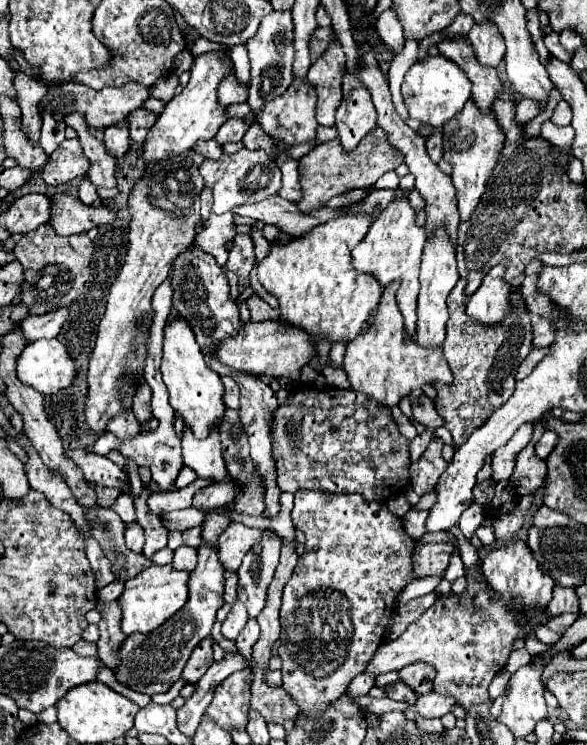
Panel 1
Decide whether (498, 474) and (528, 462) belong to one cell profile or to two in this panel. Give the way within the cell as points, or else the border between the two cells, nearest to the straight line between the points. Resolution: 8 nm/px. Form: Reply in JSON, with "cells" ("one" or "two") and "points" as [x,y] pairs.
{"cells":"two","points":[[511,480],[519,453],[527,447],[533,438],[534,423]]}

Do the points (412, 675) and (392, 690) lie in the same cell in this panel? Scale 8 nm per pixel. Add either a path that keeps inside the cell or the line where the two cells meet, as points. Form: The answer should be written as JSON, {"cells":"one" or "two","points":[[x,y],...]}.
{"cells":"two","points":[[399,680],[404,681],[405,683],[407,683],[407,685],[409,685],[409,687],[412,687],[418,693],[418,696]]}

